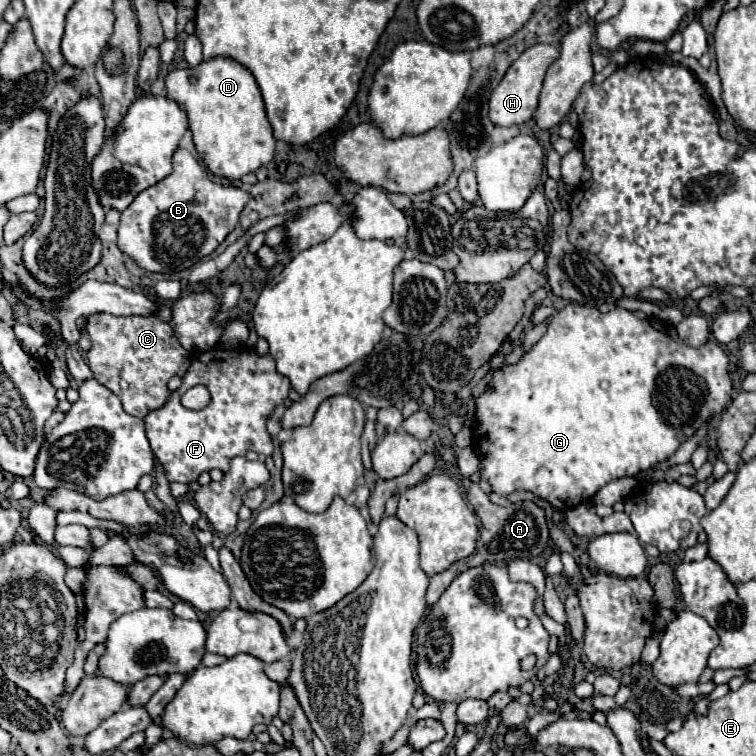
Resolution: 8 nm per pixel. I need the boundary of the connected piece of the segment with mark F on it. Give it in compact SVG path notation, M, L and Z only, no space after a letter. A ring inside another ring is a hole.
M213 348L205 354L199 354L191 362L189 370L185 372L181 388L171 392L167 402L161 408L151 410L145 416L145 430L147 430L151 450L157 458L157 462L163 466L167 480L187 484L187 482L197 482L199 474L209 472L211 468L221 468L225 472L225 470L229 470L231 458L245 456L247 450L255 450L261 456L269 456L273 452L273 442L265 430L265 422L267 422L269 414L275 410L275 406L283 404L289 390L291 390L289 380L281 378L281 374L277 374L275 362L273 362L273 358L269 358L269 354L257 356L251 350L239 352L239 350L223 350L223 348ZM197 384L203 384L209 390L211 402L203 410L189 410L181 404L181 396Z

